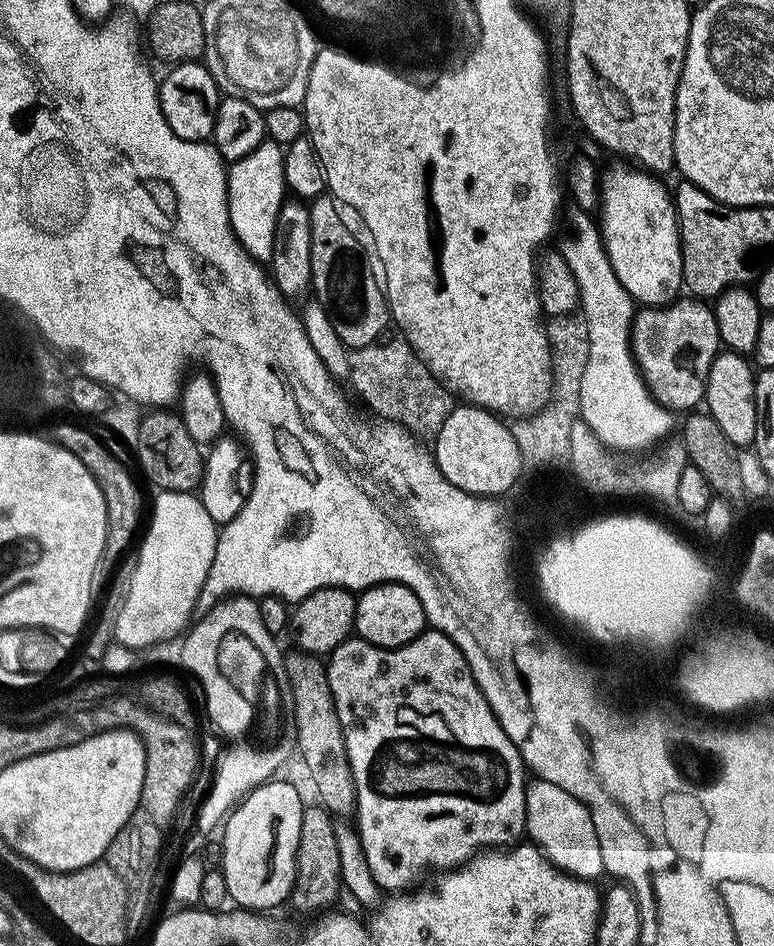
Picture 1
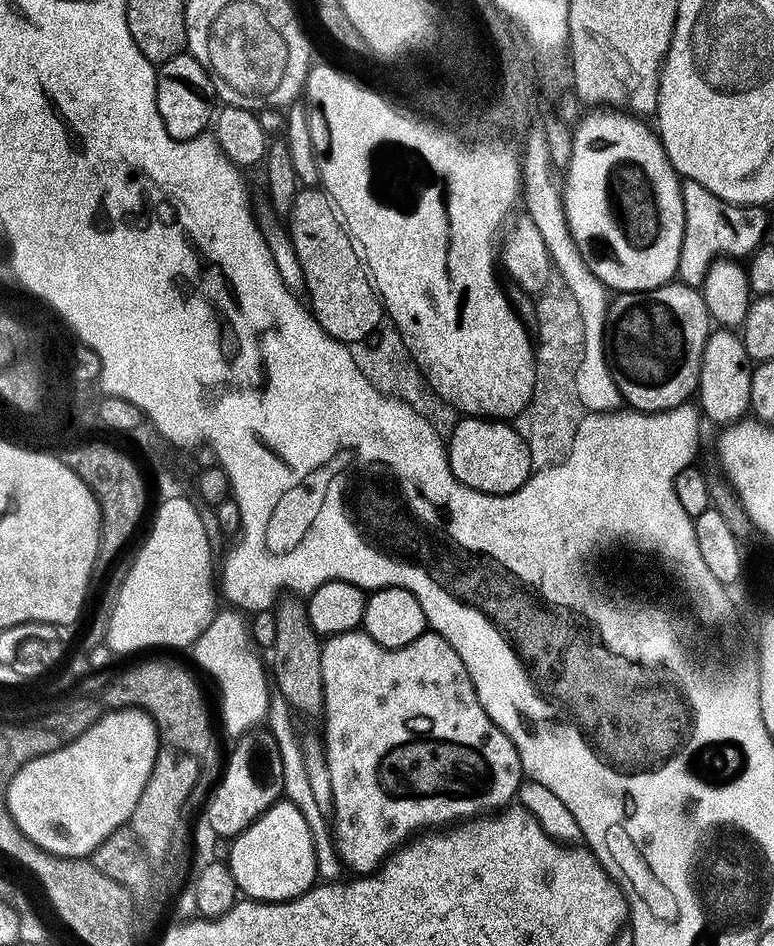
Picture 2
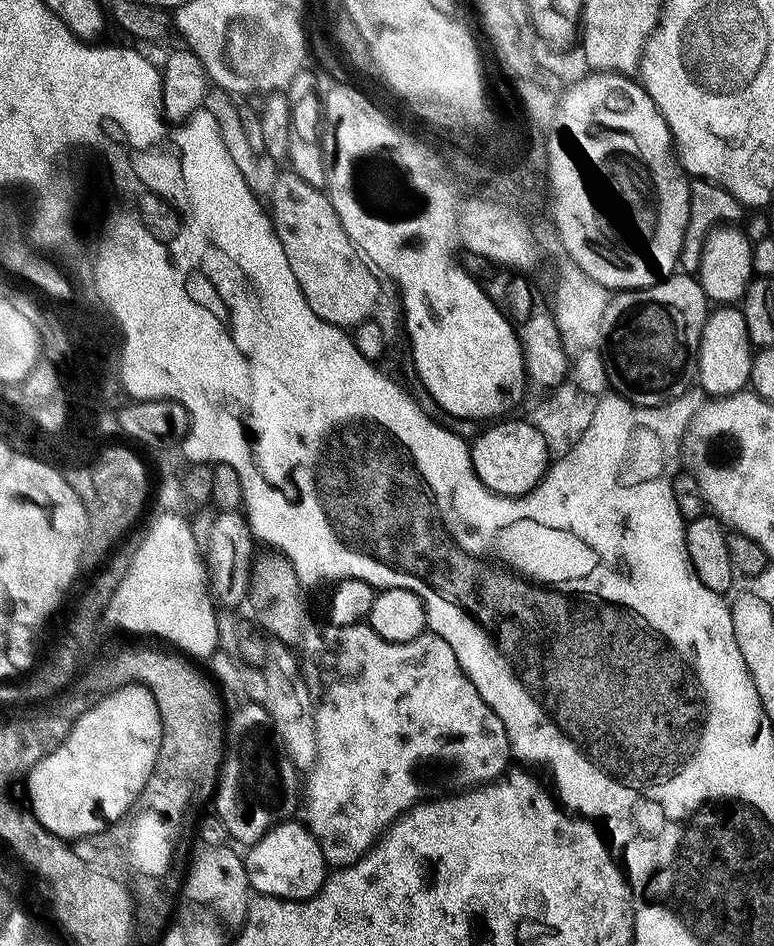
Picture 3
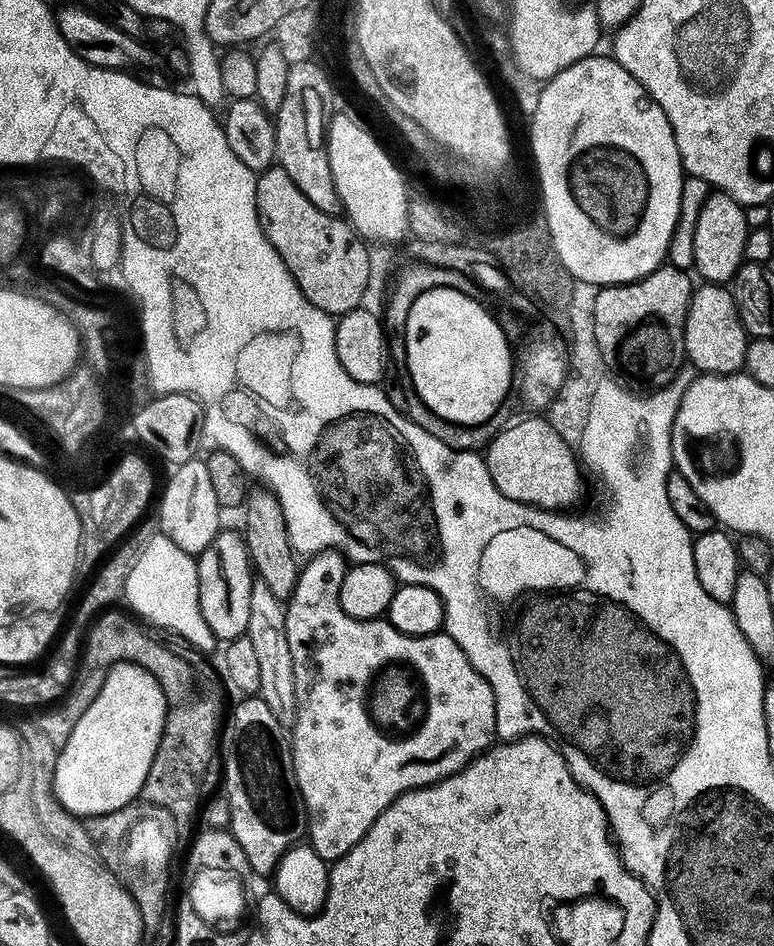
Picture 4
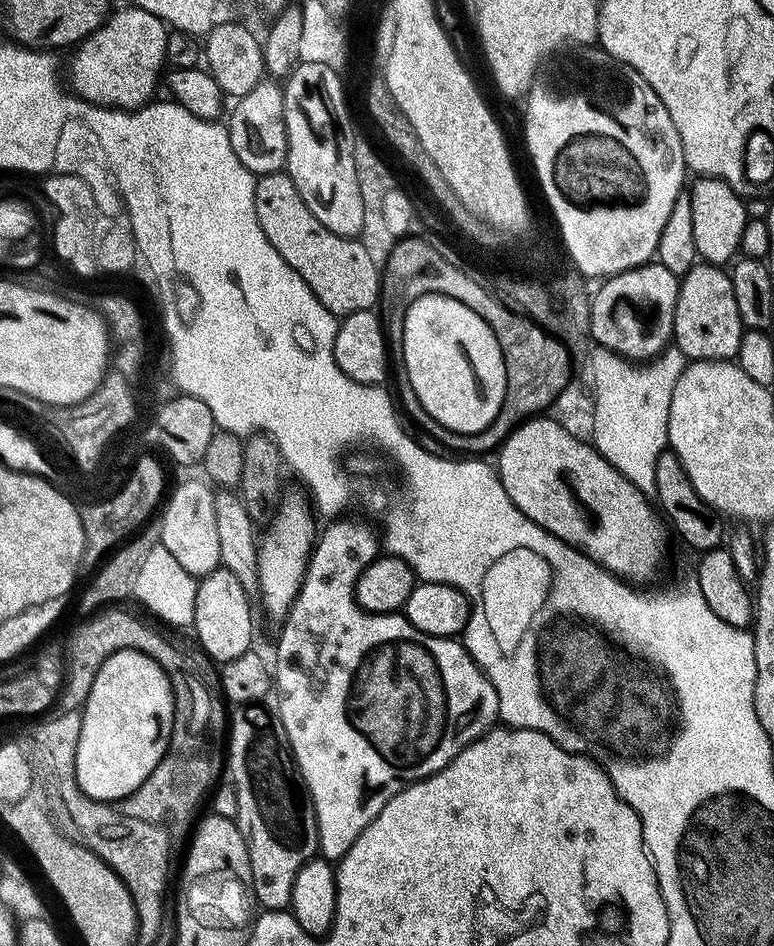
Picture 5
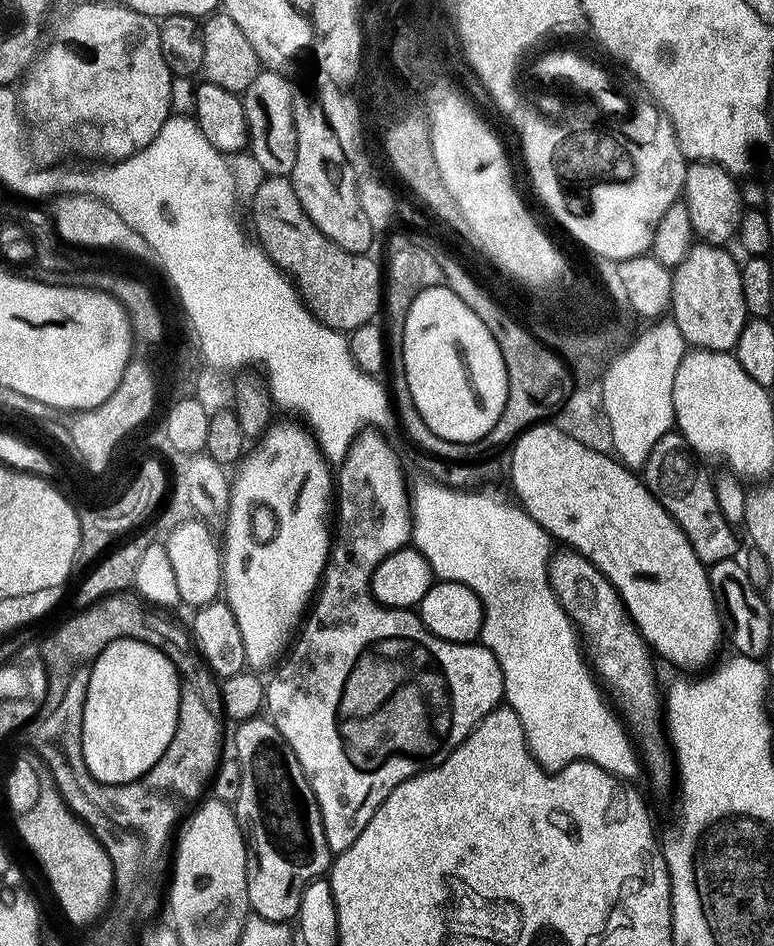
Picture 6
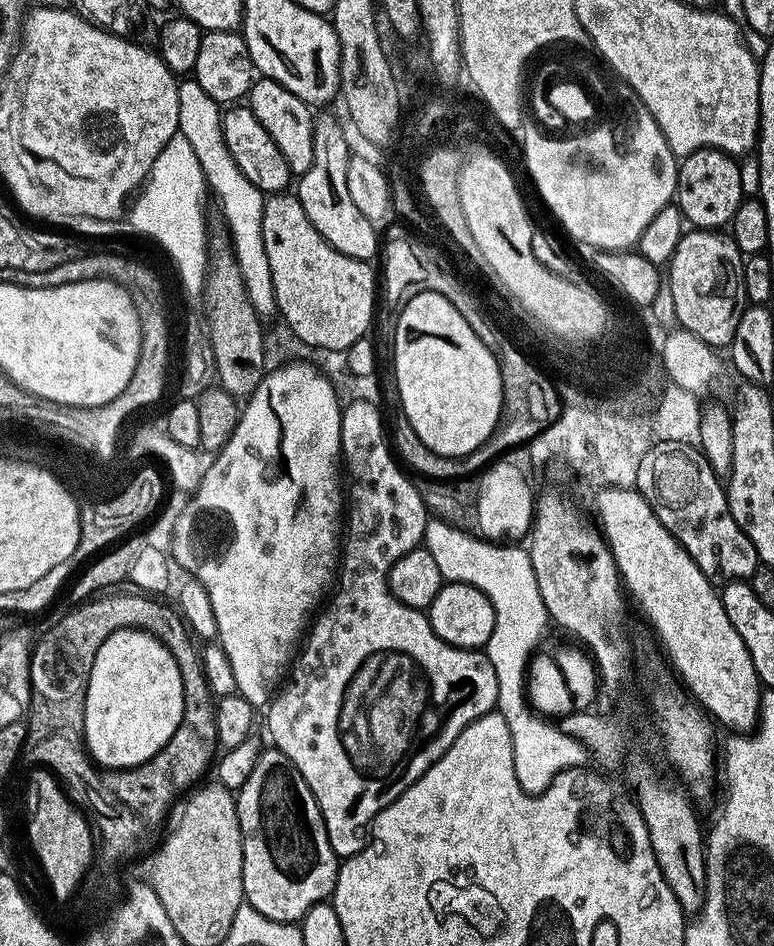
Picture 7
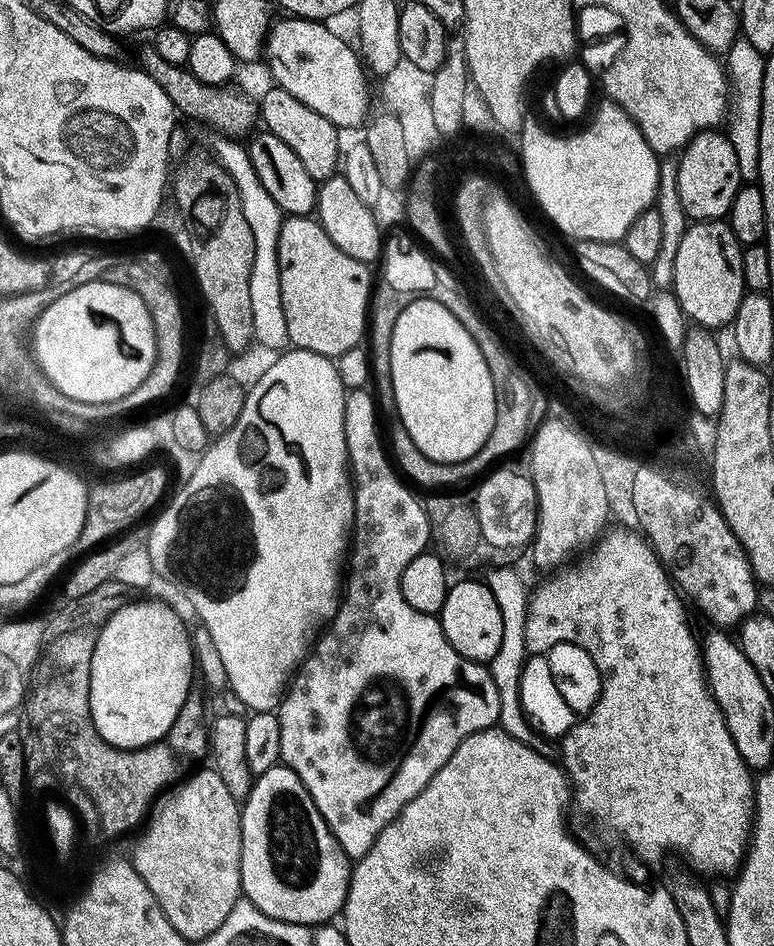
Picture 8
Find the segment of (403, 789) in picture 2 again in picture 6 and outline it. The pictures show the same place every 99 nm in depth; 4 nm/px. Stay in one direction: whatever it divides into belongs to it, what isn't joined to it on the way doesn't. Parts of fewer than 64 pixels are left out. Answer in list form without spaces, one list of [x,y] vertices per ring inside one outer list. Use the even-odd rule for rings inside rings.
[[[365,430],[356,436],[352,445],[348,447],[348,452],[343,460],[339,461],[338,468],[340,468],[340,476],[338,472],[338,496],[340,492],[340,517],[334,520],[334,539],[330,544],[330,551],[328,553],[328,564],[324,567],[324,575],[321,579],[319,589],[314,597],[314,603],[311,605],[310,611],[307,613],[306,619],[303,621],[302,627],[299,629],[298,635],[295,637],[294,643],[291,645],[290,651],[283,657],[282,663],[279,665],[280,672],[273,671],[271,673],[272,681],[269,679],[266,684],[266,712],[270,717],[272,724],[282,734],[282,738],[286,738],[286,742],[294,750],[294,754],[298,758],[298,762],[302,766],[302,770],[306,774],[306,778],[310,782],[310,786],[316,795],[316,801],[320,807],[322,814],[322,822],[324,823],[324,833],[326,834],[326,842],[328,848],[333,854],[345,852],[348,847],[354,842],[354,838],[358,838],[358,834],[362,834],[362,830],[366,826],[366,822],[370,822],[370,818],[378,810],[378,806],[382,806],[382,802],[386,802],[388,795],[401,784],[406,782],[412,776],[417,776],[418,773],[424,771],[426,768],[431,768],[434,764],[440,764],[452,751],[455,750],[461,742],[475,730],[482,718],[486,718],[492,713],[492,709],[497,707],[504,700],[504,679],[502,678],[502,670],[498,666],[498,658],[494,658],[491,650],[484,647],[483,643],[473,642],[471,644],[451,644],[449,640],[438,638],[430,629],[420,620],[419,615],[415,611],[407,608],[384,608],[372,597],[372,575],[374,570],[378,570],[378,562],[382,562],[382,558],[386,558],[390,554],[394,554],[399,548],[405,547],[412,538],[412,510],[410,507],[410,492],[406,487],[404,489],[404,478],[400,474],[400,464],[396,461],[396,456],[392,453],[391,448],[387,442],[379,436],[379,431]]]

